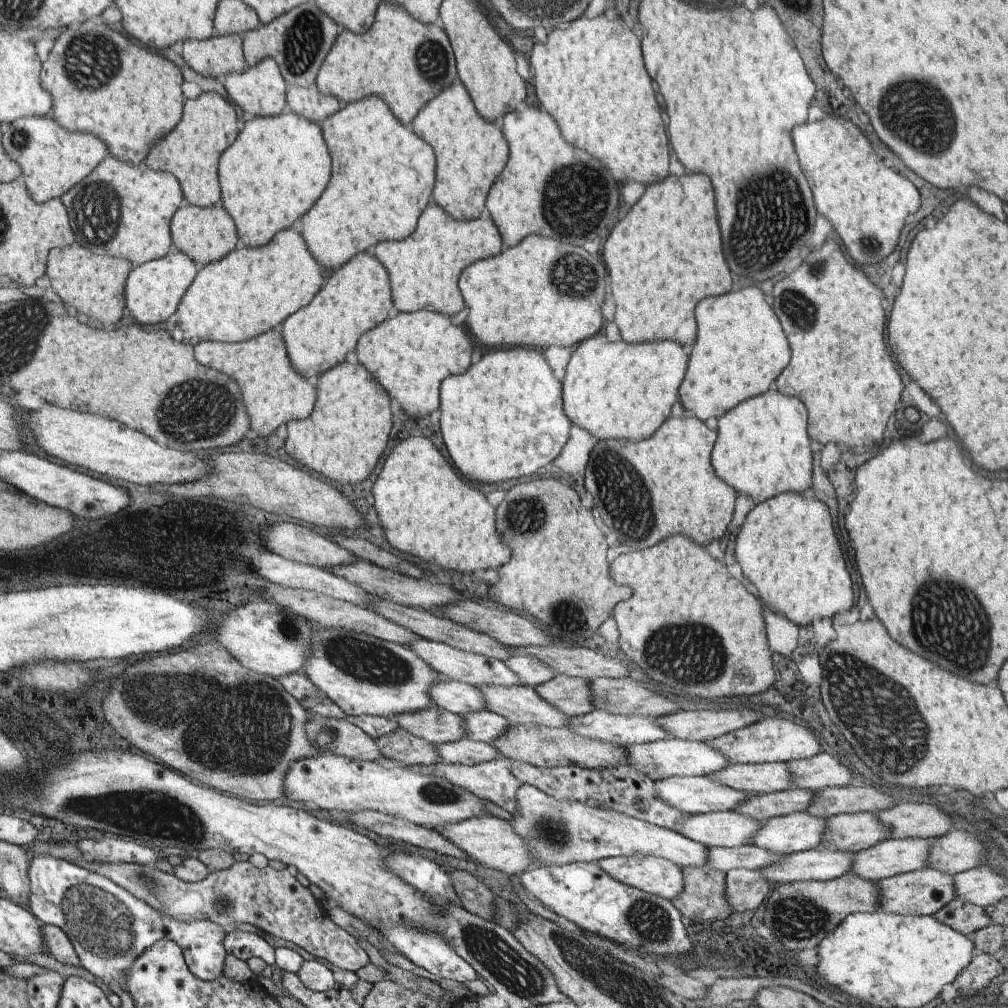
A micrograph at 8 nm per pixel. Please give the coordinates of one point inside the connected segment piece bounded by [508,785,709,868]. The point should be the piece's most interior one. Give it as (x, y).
(557, 832)

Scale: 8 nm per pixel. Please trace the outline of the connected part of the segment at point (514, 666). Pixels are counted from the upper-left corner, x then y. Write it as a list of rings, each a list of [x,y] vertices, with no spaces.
[[[516,655],[504,661],[510,670],[520,677],[521,684],[536,688],[556,676],[556,672],[548,665],[543,665],[536,657]]]

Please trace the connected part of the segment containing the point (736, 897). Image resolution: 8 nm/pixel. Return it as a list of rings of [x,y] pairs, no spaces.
[[[736,868],[725,875],[726,898],[736,913],[756,910],[770,892],[770,882],[762,877],[757,869]]]

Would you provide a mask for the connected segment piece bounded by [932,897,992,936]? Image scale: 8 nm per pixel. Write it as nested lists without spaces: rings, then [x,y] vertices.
[[[956,897],[932,916],[938,922],[953,928],[964,936],[969,936],[974,931],[980,930],[992,923],[991,918],[985,911],[985,907],[965,903]]]

